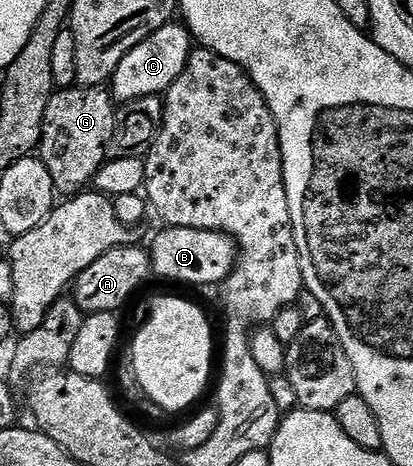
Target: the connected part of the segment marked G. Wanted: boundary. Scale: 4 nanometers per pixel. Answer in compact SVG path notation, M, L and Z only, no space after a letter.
M107 85L75 86L57 89L46 106L43 117L42 140L38 147L38 157L45 164L50 178L54 181L56 192L64 198L75 197L95 179L107 159L109 140L113 138L118 121L117 111L111 89Z

